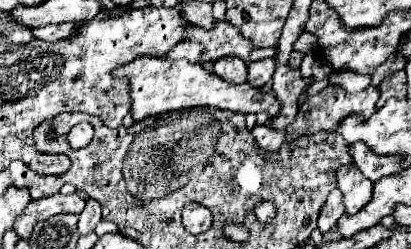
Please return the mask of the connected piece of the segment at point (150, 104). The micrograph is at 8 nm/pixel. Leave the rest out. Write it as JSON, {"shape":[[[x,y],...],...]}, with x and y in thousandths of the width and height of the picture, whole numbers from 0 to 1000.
{"shape":[[[348,225],[333,233],[275,289],[285,313],[314,313],[319,321],[319,458],[328,482],[348,482],[358,466],[397,458],[411,442],[436,434],[470,434],[470,426],[513,426],[586,458],[630,458],[645,450],[655,474],[679,466],[684,410],[664,386],[664,361],[635,369],[630,353],[616,353],[601,337],[557,337],[538,321],[528,297],[504,289],[489,257],[465,257],[455,241],[406,241],[387,225]]]}

